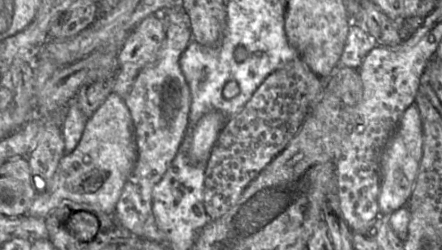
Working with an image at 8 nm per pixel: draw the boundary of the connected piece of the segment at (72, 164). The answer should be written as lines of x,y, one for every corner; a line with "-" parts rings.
112,93
87,120
77,147
65,153
54,173
49,190
37,193
27,215
45,216
63,201
91,205
95,210
113,214
124,184
137,160
135,128
124,98

